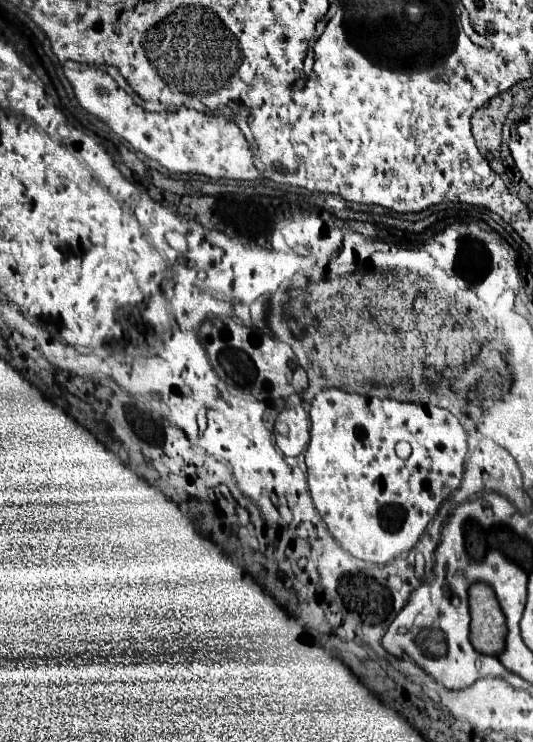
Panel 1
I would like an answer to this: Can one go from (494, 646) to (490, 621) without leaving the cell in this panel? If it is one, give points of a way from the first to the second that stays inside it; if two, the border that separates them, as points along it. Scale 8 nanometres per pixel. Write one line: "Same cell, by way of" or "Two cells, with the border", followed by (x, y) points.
Same cell, by way of (486, 633)

